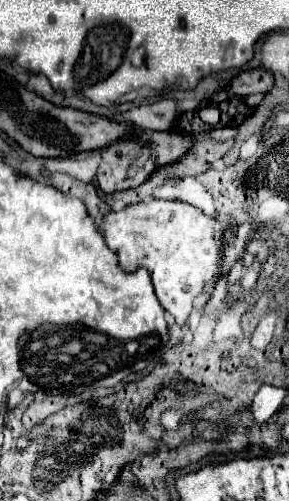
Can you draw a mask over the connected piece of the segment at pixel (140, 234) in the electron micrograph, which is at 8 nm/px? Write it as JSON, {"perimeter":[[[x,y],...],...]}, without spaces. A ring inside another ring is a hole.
{"perimeter":[[[151,200],[107,214],[99,228],[105,234],[107,246],[117,252],[119,266],[123,270],[131,272],[137,266],[145,266],[151,274],[157,298],[177,298],[173,318],[179,326],[185,326],[195,298],[201,296],[205,286],[217,276],[217,272],[223,270],[227,248],[233,248],[239,242],[237,222],[223,228],[219,240],[215,238],[215,222],[215,216],[205,214],[187,202]],[[167,244],[173,244],[171,250],[167,250]]]}

